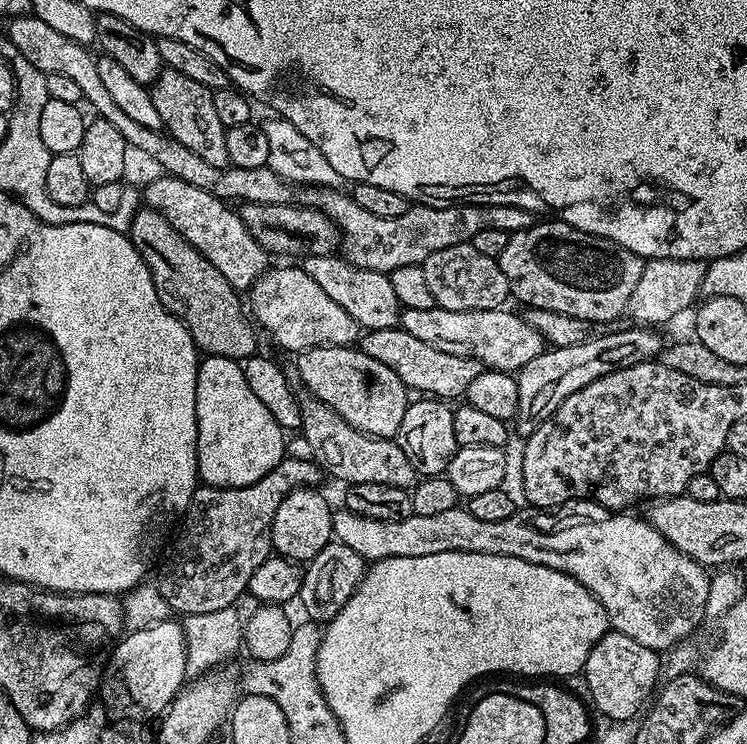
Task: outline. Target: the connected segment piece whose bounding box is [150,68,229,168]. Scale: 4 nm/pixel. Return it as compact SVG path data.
M164 68L151 84L150 91L163 124L163 131L167 135L182 142L186 150L194 150L194 154L198 154L198 158L205 162L210 162L210 166L229 167L226 130L214 110L213 89L202 86L202 82L193 82L191 78L186 78L186 74L178 74L178 70Z

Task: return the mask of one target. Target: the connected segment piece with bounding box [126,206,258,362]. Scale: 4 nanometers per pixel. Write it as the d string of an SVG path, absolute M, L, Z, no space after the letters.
M147 206L137 207L126 235L147 264L162 306L167 312L173 312L184 323L190 338L204 356L221 356L243 362L248 357L257 355L257 329L242 303L241 293L232 288L230 282L226 282L226 278L222 278L222 274L214 270L214 266L210 266L208 259L194 246L190 246L190 242L186 242L186 238L182 238L182 234L178 234L178 230L170 226L170 222L166 222L166 218L162 218L162 214Z

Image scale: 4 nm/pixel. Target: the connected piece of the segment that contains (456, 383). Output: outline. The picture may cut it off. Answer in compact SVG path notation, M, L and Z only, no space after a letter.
M402 327L386 330L365 331L358 341L360 351L365 352L374 362L382 362L382 366L390 366L394 374L403 382L404 387L422 390L429 397L443 398L452 402L455 396L463 397L467 393L470 382L478 378L482 365L474 358L458 358L458 354L445 354L428 343L414 338L414 334L406 334Z

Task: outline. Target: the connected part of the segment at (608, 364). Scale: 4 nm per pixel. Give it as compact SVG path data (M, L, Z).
M652 326L631 327L621 332L604 332L601 336L589 335L588 339L574 346L549 347L531 362L526 362L526 366L515 373L518 382L518 410L514 428L521 432L521 437L531 436L539 424L546 422L546 418L550 418L554 410L562 406L567 396L589 386L590 382L623 368L655 361L662 351L660 336L656 333L659 331Z

